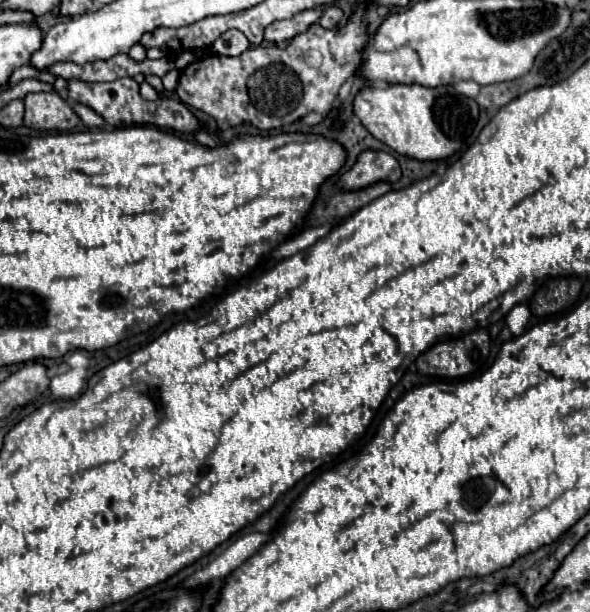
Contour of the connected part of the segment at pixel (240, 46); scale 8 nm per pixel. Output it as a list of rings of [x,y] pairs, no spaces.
[[[227,30],[223,36],[215,40],[211,50],[221,56],[239,56],[249,48],[249,40],[239,30]]]

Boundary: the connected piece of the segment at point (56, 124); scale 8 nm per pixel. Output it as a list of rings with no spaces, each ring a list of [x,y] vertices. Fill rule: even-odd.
[[[39,92],[25,96],[25,126],[37,130],[73,130],[81,118],[79,114],[55,92]]]

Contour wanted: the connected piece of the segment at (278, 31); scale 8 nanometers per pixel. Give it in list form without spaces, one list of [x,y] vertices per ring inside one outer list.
[[[311,8],[311,10],[299,12],[299,14],[293,16],[293,18],[273,22],[273,24],[269,24],[269,28],[265,28],[265,40],[271,42],[271,44],[287,42],[287,40],[291,40],[293,36],[305,32],[311,24],[319,22],[321,14],[323,14],[323,12],[321,12],[319,8]]]

